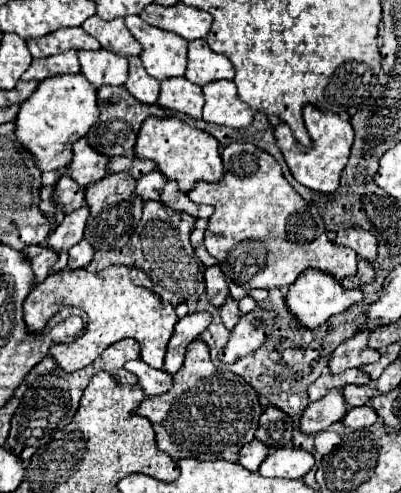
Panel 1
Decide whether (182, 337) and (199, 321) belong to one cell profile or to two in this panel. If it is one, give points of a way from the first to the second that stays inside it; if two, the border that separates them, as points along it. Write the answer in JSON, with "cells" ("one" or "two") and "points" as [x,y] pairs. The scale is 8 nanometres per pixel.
{"cells":"one","points":[[191,330]]}

